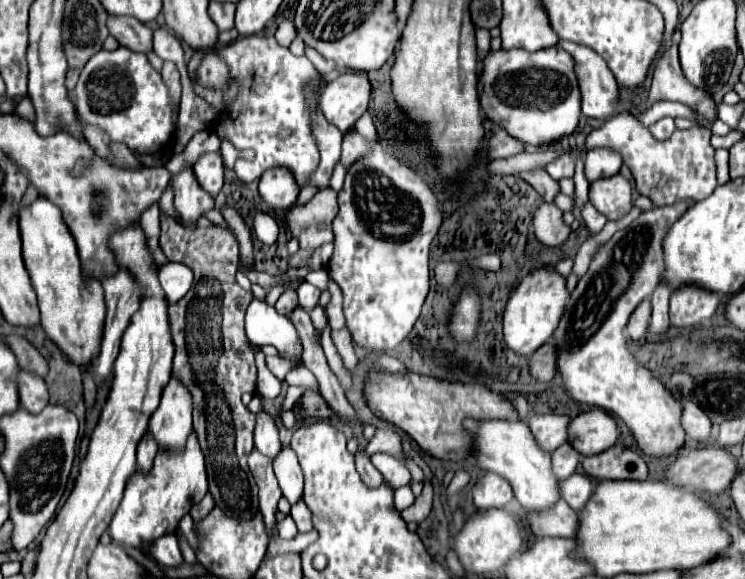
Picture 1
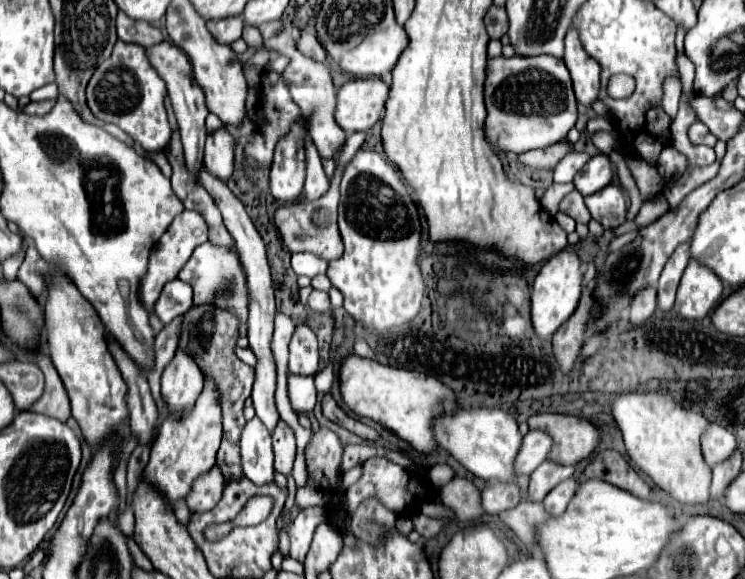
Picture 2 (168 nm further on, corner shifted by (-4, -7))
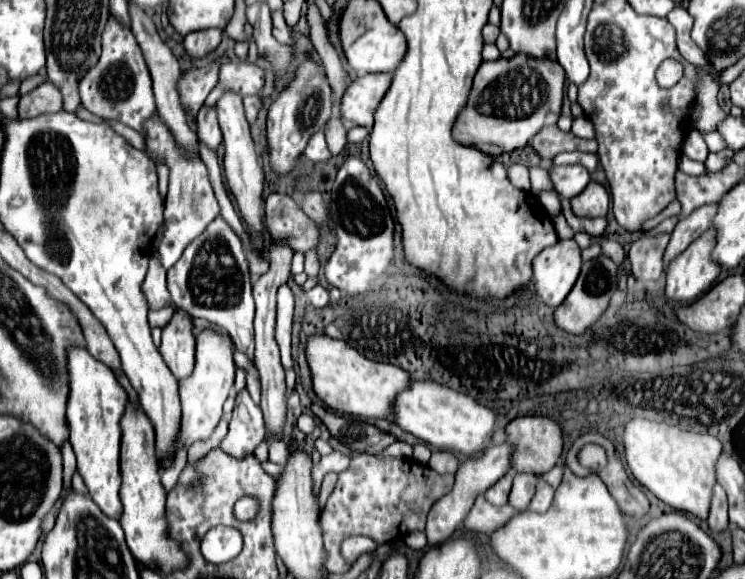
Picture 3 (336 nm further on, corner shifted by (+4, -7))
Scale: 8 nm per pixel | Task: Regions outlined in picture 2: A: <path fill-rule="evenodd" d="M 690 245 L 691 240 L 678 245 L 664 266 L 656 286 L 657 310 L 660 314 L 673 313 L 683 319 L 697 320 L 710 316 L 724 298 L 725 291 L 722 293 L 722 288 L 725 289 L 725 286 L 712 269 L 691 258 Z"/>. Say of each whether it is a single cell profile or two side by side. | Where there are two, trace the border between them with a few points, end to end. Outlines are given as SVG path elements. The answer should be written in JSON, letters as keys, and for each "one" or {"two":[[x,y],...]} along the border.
{"A":{"two":[[691,258],[679,279],[672,312]]}}

